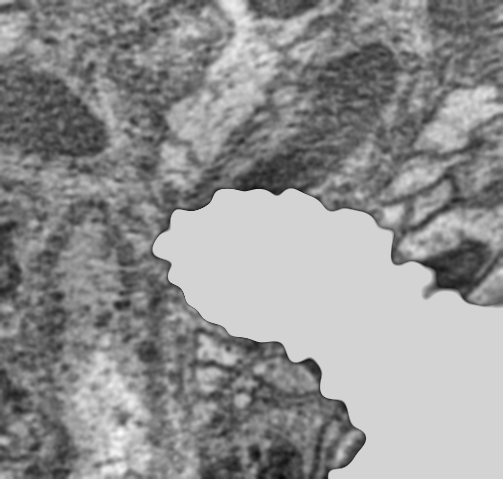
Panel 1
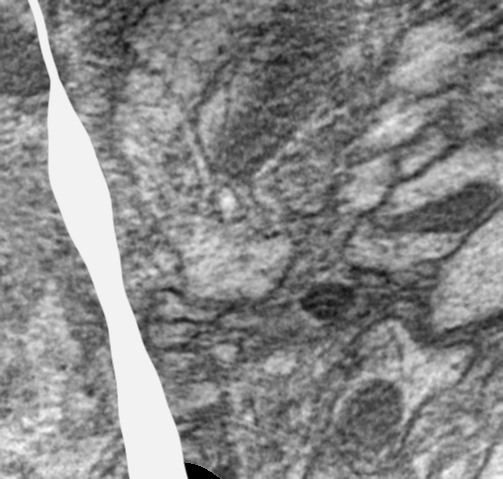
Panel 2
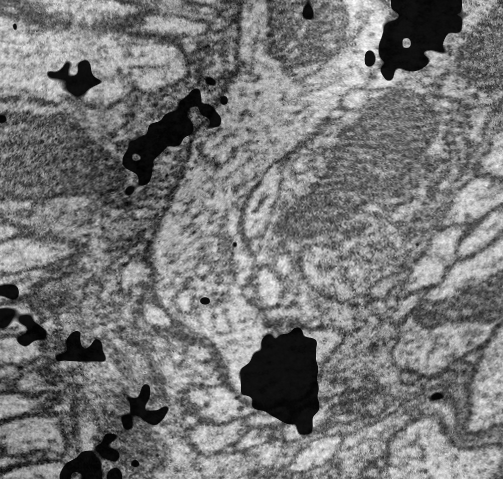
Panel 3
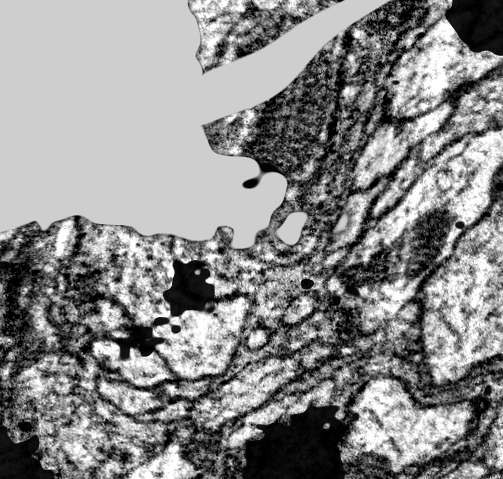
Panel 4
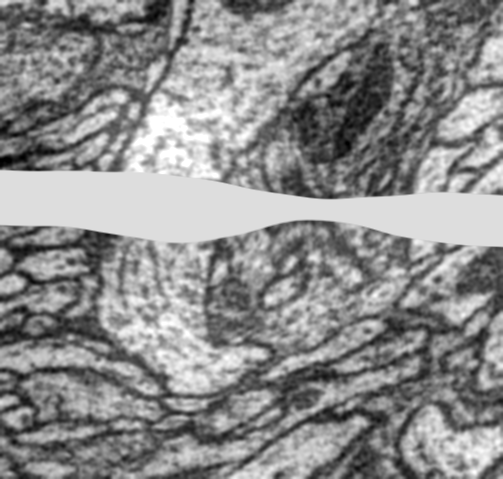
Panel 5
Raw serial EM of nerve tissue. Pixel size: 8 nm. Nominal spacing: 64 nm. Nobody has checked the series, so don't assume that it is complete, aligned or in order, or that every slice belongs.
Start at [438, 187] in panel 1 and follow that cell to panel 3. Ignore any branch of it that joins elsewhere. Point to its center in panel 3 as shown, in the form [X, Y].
[485, 230]

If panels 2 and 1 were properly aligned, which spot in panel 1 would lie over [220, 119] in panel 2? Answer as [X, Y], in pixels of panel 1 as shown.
[251, 168]

